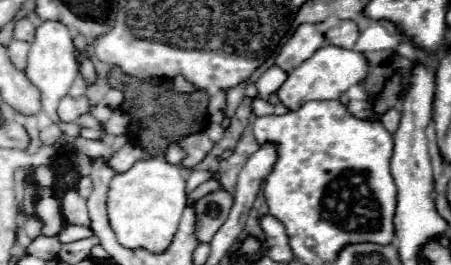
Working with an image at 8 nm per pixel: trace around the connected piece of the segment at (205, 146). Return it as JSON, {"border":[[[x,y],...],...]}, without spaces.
{"border":[[[194,133],[194,135],[188,135],[188,137],[180,139],[178,145],[182,149],[186,149],[186,153],[188,153],[188,157],[182,161],[182,165],[192,167],[192,165],[202,161],[202,157],[212,149],[214,143],[206,137],[206,133]]]}

